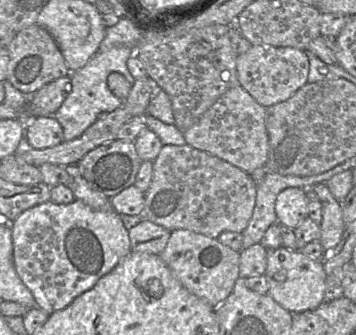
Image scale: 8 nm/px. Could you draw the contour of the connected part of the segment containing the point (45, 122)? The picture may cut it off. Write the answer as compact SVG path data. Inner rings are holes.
M54 116L32 118L25 121L24 146L46 149L64 142L63 129Z

